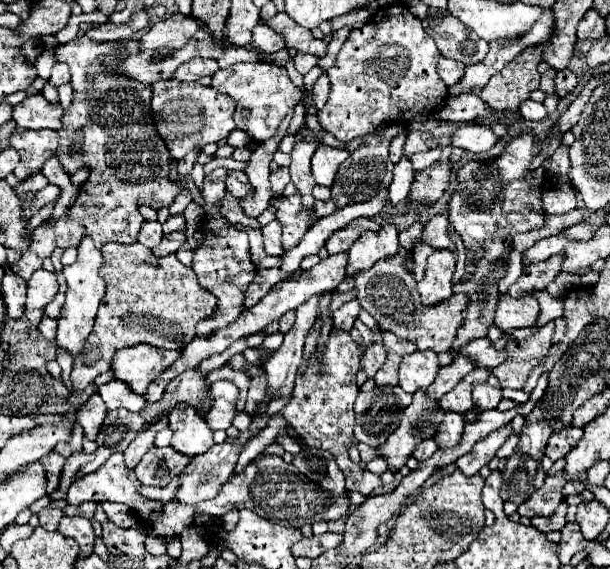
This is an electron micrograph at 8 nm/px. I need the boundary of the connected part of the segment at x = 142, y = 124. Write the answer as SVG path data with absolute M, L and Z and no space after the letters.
M84 35L56 49L56 59L70 65L70 84L74 91L72 105L62 117L60 153L56 153L56 157L68 175L88 167L90 177L80 187L80 193L66 215L56 219L52 225L42 223L34 231L34 243L18 261L18 275L24 279L30 279L30 275L42 267L42 261L50 257L56 247L78 247L86 235L94 239L96 247L102 247L106 241L134 243L142 223L138 207L146 205L158 211L162 207L170 207L174 197L180 193L180 187L168 179L172 155L154 127L150 109L152 87L112 71L110 67L102 67L98 77L88 81L90 63L104 61L106 55L124 57L124 43L98 43Z

